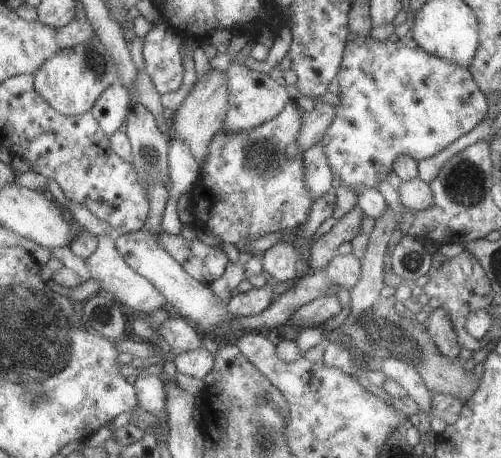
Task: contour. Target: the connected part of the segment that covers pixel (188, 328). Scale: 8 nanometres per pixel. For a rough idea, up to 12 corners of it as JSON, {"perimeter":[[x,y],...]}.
{"perimeter":[[174,314],[155,331],[178,353],[204,345],[199,329]]}

